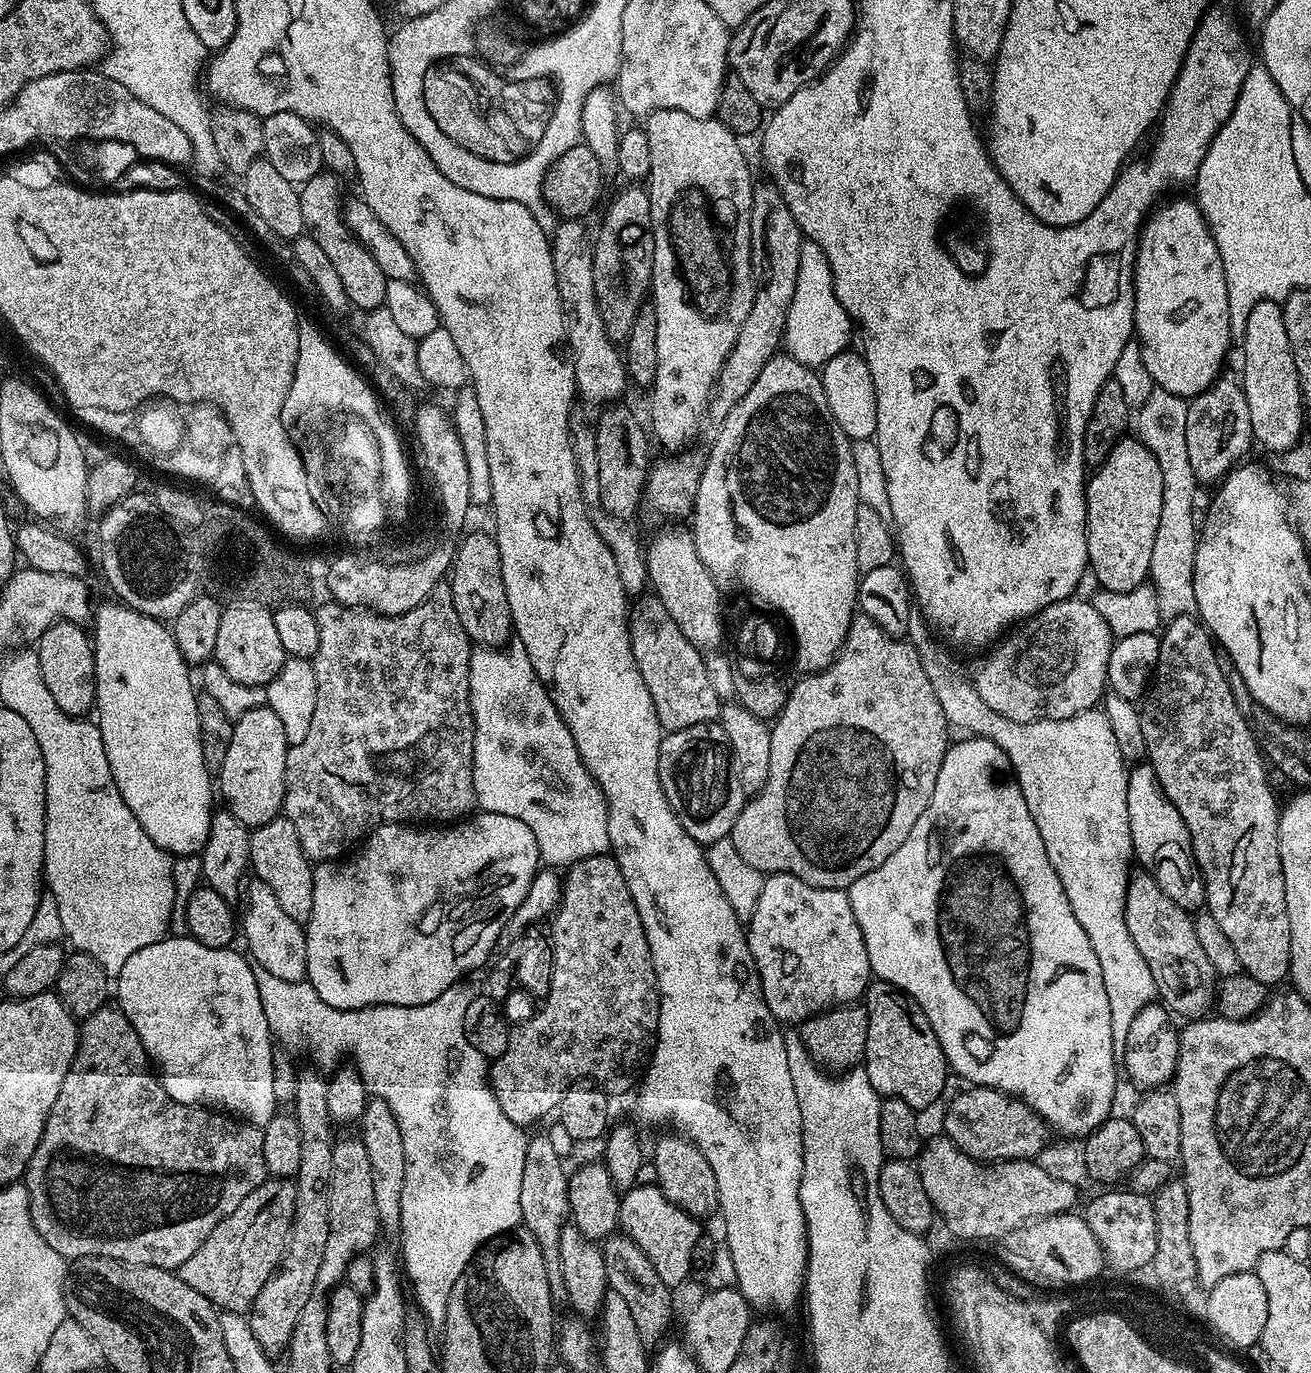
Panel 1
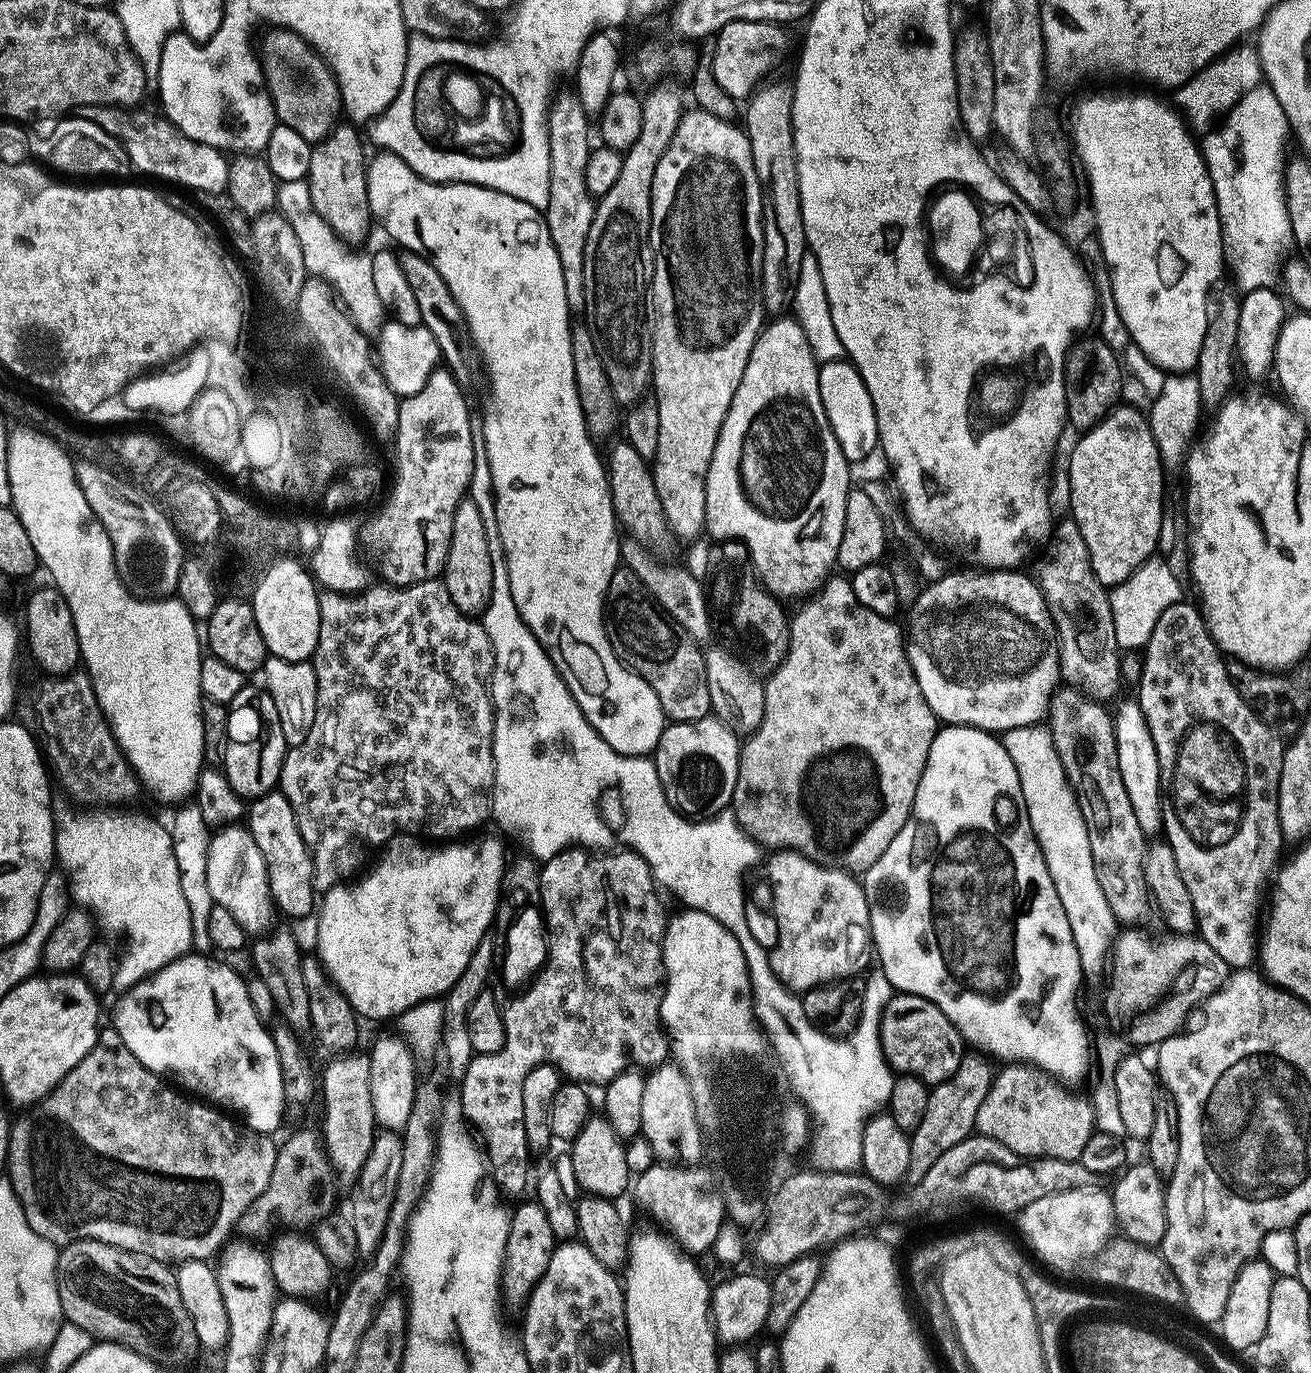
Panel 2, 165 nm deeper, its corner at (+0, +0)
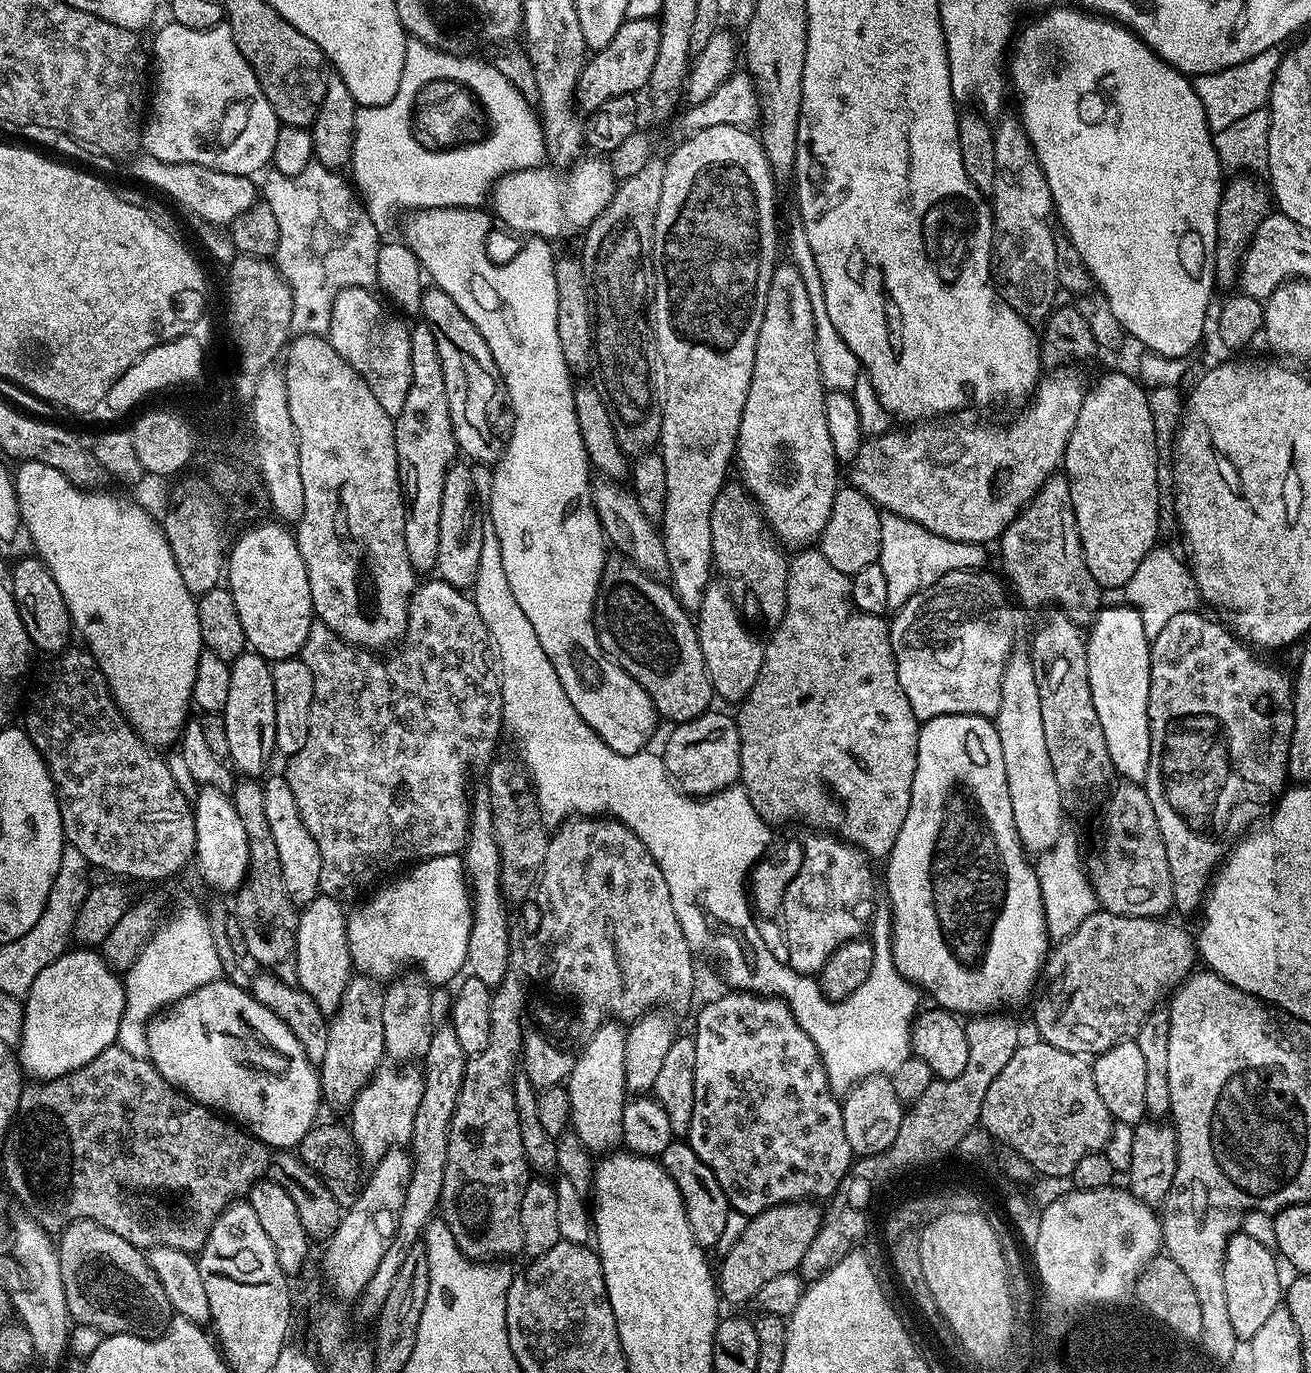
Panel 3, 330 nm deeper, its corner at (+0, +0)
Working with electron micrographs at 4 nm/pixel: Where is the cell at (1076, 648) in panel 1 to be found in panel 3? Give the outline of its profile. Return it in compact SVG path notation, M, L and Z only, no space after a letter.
M964 571L946 574L931 588L924 589L914 594L912 598L899 611L891 617L890 631L892 633L892 649L898 670L898 682L910 702L910 710L914 710L917 720L923 722L939 716L987 716L994 718L1002 702L1002 676L1006 670L1006 662L1013 655L1012 648L1012 612L1008 609L1008 600L1004 597L1002 589L996 585L992 576L987 576L987 571Z

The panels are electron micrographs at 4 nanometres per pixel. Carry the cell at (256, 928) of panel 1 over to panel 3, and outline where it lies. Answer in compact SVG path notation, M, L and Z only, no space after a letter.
M201 787L190 808L192 814L191 828L196 831L196 854L194 868L200 871L200 876L216 892L235 893L244 876L248 873L248 843L246 830L242 827L242 818L238 818L238 810L234 810L231 795L220 788Z

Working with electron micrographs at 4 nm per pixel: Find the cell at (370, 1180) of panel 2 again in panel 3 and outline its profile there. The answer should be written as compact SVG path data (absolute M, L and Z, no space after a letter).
M416 1066L381 1067L368 1085L354 1098L350 1115L350 1131L356 1143L356 1151L365 1165L374 1166L391 1148L404 1146L412 1139L414 1114L418 1114L418 1102L422 1102L424 1073Z

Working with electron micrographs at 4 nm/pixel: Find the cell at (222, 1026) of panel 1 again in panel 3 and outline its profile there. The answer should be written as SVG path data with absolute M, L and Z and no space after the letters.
M223 978L186 994L186 998L179 1000L171 1011L153 1019L152 1023L148 1025L147 1059L158 1070L158 1074L162 1074L162 1078L166 1082L170 1082L174 1087L179 1088L185 1096L189 1096L191 1100L204 1105L205 1108L213 1109L217 1113L231 1118L244 1131L251 1132L257 1140L261 1140L272 1150L292 1150L299 1146L302 1138L317 1123L316 1111L322 1108L319 1071L306 1058L298 1038L294 1038L294 1034L291 1033L290 1026L286 1026L286 1022L282 1022L278 1018L278 1014L266 1010L266 1006L262 1006L262 1002L255 1000L249 989L234 986L229 980Z

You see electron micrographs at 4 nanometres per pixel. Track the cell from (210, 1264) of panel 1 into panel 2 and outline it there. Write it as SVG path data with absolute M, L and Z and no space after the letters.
M296 1132L285 1144L281 1143L276 1150L274 1158L274 1174L270 1174L270 1186L258 1194L250 1207L242 1214L238 1225L238 1232L244 1236L249 1236L249 1241L264 1240L279 1224L285 1224L288 1230L312 1230L320 1221L327 1216L333 1215L336 1204L336 1188L338 1181L336 1173L332 1171L332 1164L328 1160L328 1153L324 1151L324 1146L319 1135L312 1132Z

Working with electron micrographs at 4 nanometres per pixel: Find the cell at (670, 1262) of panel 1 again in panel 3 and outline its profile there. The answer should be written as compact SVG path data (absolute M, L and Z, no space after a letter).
M735 990L725 991L725 996L720 996L717 1000L712 1000L700 1013L696 1016L696 1032L694 1031L694 1039L696 1041L696 1049L694 1050L694 1114L690 1118L688 1123L688 1134L686 1142L673 1142L666 1146L666 1150L662 1153L658 1159L661 1164L664 1165L670 1178L674 1182L674 1186L678 1188L678 1194L682 1196L682 1202L684 1203L684 1209L686 1210L686 1218L690 1222L690 1230L694 1234L694 1238L700 1243L700 1247L703 1249L715 1248L718 1238L722 1238L722 1230L726 1227L726 1214L731 1208L733 1212L741 1212L744 1216L749 1218L757 1216L760 1212L770 1210L774 1206L779 1204L794 1204L797 1202L824 1202L827 1201L837 1190L838 1186L842 1182L842 1178L846 1178L854 1163L854 1153L850 1142L846 1142L846 1126L844 1125L844 1109L841 1101L838 1099L837 1093L832 1091L830 1085L828 1085L828 1079L826 1078L826 1070L824 1064L820 1060L814 1042L808 1034L800 1026L794 1018L794 1014L790 1010L790 1006L786 1001L780 1000L777 996L755 996L752 992L737 992Z

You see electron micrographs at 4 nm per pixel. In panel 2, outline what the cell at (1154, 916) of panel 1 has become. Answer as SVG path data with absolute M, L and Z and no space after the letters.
M1061 686L1052 696L1046 724L1086 822L1098 886L1102 886L1102 894L1106 894L1106 902L1110 902L1110 910L1121 925L1140 926L1148 911L1154 908L1144 873L1144 859L1150 844L1142 826L1138 826L1134 806L1130 806L1130 797L1126 795L1118 770L1120 751L1116 745L1114 716L1104 708L1107 707L1101 701L1091 700L1079 688Z

